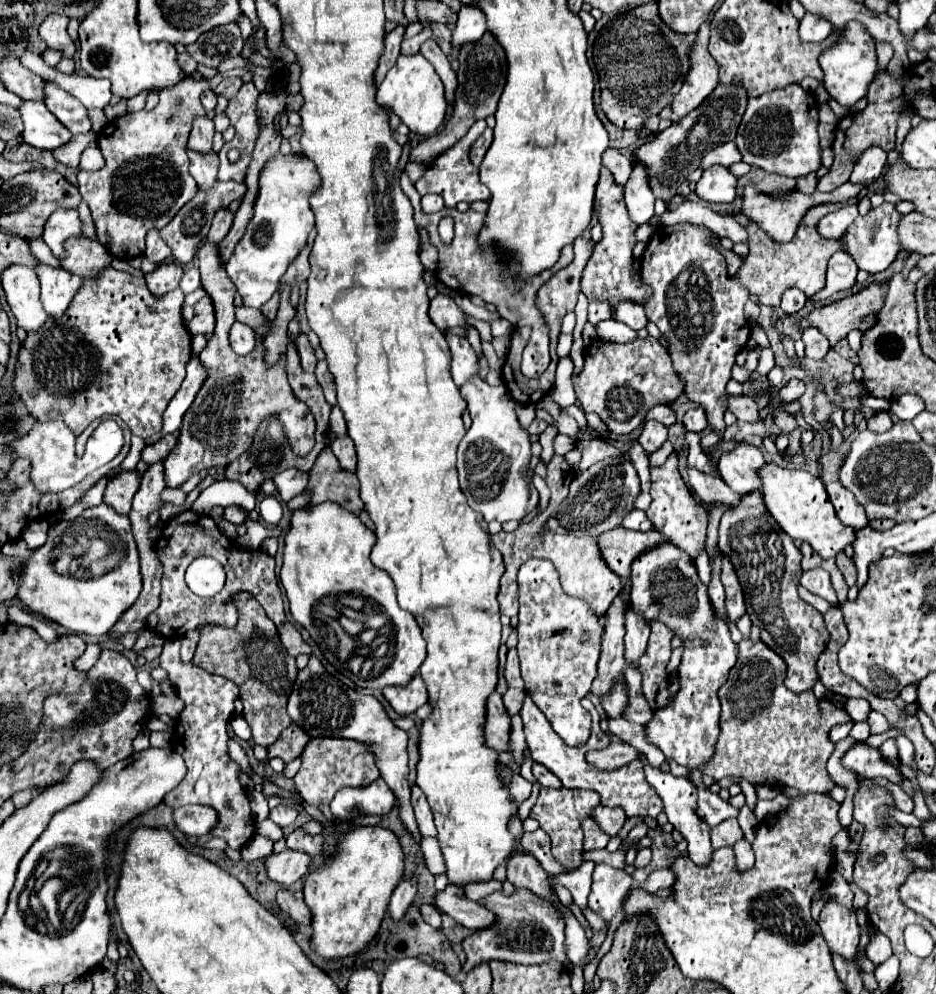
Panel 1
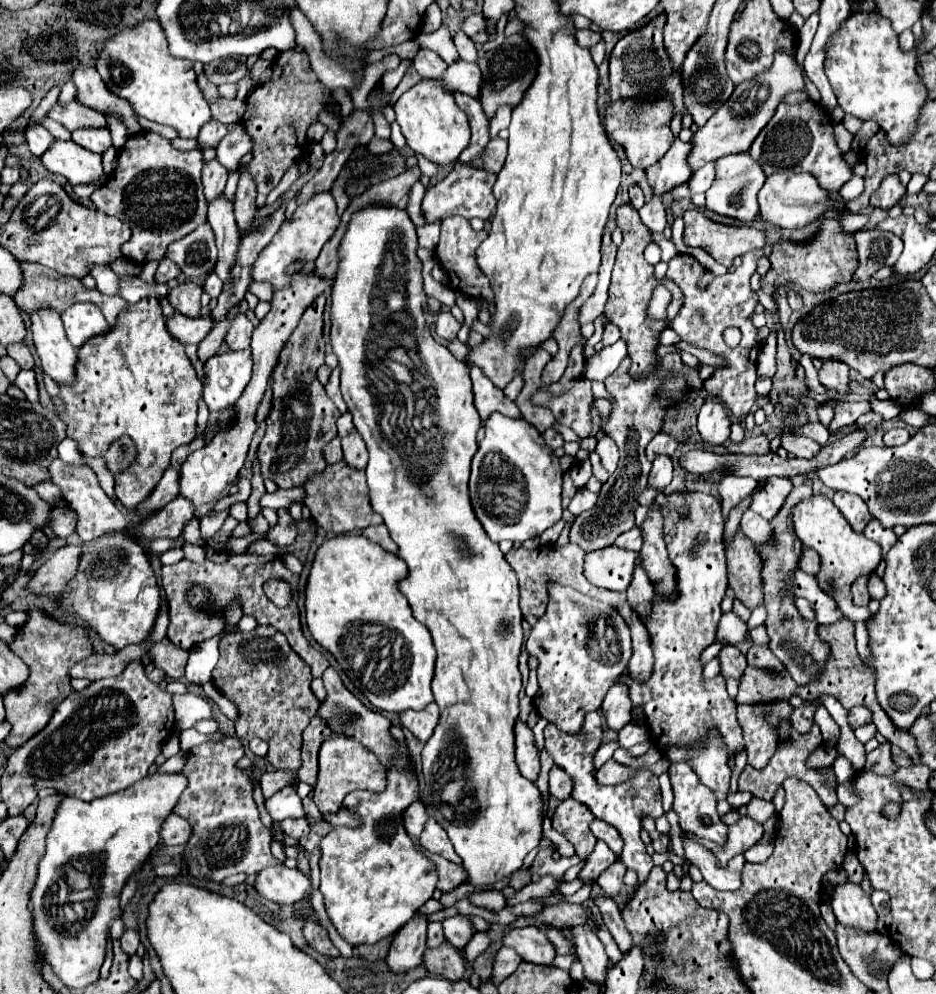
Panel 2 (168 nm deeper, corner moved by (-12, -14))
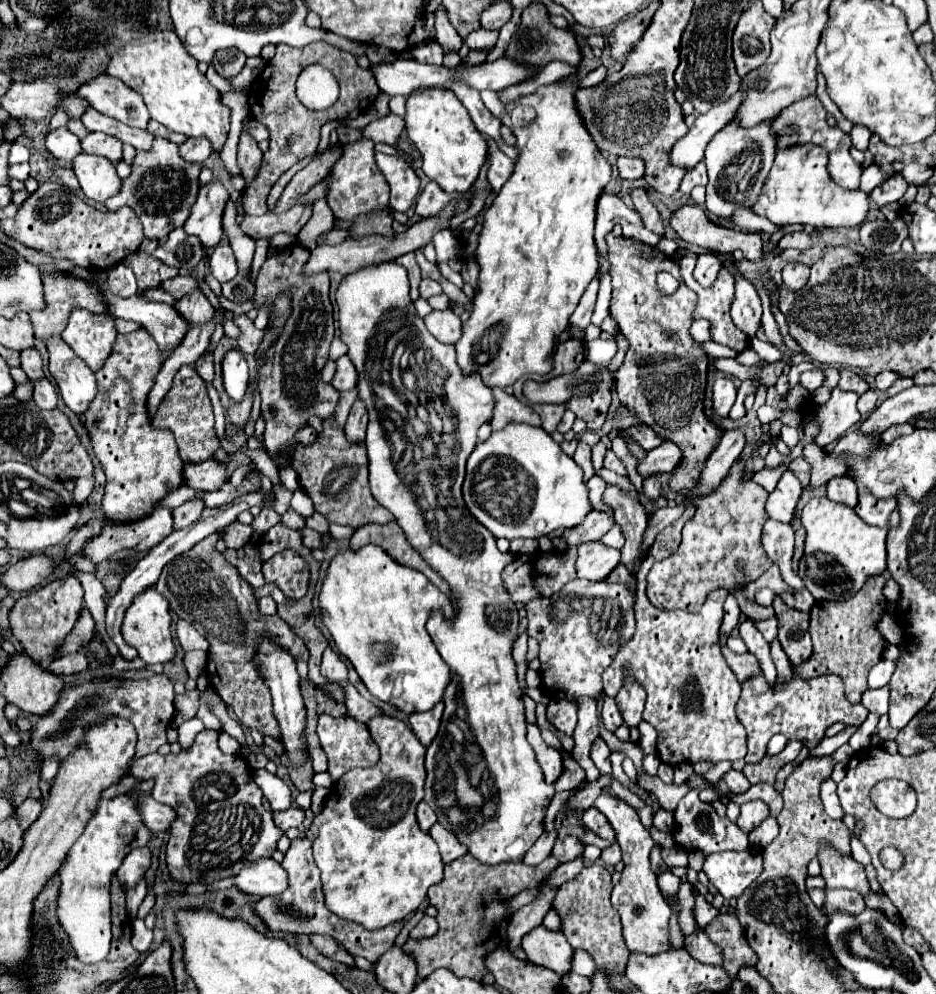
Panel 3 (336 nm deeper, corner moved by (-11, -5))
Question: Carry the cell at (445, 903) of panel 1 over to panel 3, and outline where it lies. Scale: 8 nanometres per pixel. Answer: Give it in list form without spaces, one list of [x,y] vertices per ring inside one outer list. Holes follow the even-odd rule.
[[[543,924],[533,928],[523,938],[523,952],[527,960],[539,966],[549,966],[559,974],[567,974],[571,968],[573,948],[563,932],[551,932]]]

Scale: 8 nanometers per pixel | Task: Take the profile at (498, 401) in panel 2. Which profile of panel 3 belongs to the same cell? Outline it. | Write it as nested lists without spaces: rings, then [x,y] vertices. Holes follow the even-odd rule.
[[[491,388],[491,392],[495,398],[493,416],[489,420],[493,430],[501,430],[501,426],[505,426],[505,422],[525,422],[531,426],[541,424],[537,412],[533,408],[525,406],[523,402],[519,402],[515,396],[505,394],[501,388]]]

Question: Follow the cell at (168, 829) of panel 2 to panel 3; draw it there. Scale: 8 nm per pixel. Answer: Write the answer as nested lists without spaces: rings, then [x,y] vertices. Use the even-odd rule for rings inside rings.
[[[143,780],[135,790],[141,790],[143,792],[143,798],[141,798],[141,804],[139,804],[139,810],[141,810],[141,816],[143,816],[143,822],[149,826],[149,830],[153,834],[159,834],[159,832],[169,832],[173,820],[177,818],[175,810],[169,808],[167,804],[161,804],[157,800],[151,798],[152,787],[154,786],[154,780]]]

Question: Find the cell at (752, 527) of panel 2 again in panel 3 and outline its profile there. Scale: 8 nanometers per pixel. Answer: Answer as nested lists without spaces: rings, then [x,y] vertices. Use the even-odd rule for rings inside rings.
[[[771,518],[765,520],[761,544],[763,544],[767,556],[771,558],[771,562],[775,566],[779,566],[783,580],[791,588],[801,590],[803,588],[803,580],[791,568],[791,560],[793,560],[793,538],[795,538],[795,532],[793,532],[791,524],[781,524],[781,522],[771,520]]]

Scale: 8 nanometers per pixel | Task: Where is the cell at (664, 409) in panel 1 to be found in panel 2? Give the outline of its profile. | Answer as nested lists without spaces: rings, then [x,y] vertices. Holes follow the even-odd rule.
[[[658,433],[658,435],[648,443],[648,447],[646,447],[648,461],[654,461],[658,455],[668,455],[668,457],[672,457],[674,451],[676,451],[676,445],[678,445],[678,443],[676,443],[672,437]]]

